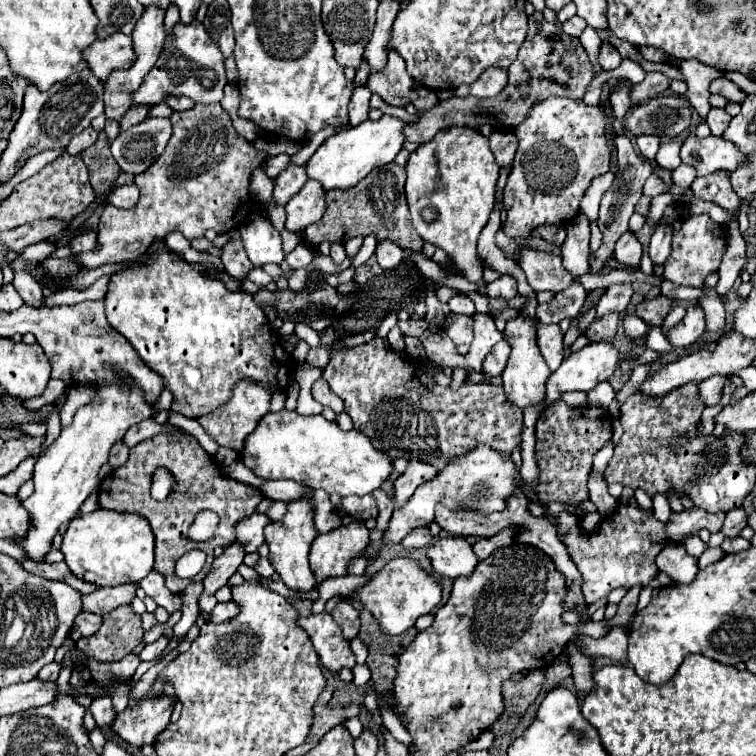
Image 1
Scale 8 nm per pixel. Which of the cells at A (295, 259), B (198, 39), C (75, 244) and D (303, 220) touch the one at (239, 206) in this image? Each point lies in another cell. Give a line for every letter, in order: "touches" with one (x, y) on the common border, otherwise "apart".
A: apart
B: touches (208, 103)
C: touches (88, 249)
D: apart

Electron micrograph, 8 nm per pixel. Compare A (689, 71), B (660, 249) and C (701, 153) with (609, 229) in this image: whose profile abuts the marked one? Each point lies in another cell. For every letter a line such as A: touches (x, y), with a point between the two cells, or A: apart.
A: apart
B: apart
C: apart

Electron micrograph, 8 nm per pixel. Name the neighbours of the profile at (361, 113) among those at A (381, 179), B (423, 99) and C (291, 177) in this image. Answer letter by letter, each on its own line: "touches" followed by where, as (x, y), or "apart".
A: apart
B: touches (369, 88)
C: apart

